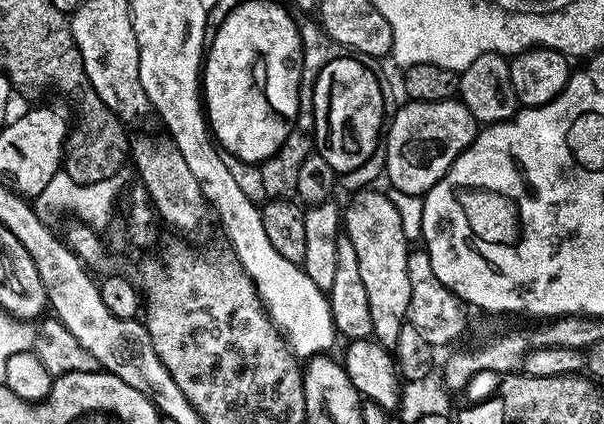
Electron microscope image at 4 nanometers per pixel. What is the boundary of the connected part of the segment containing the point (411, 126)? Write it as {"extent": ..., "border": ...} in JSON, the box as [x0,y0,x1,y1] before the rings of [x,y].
{"extent":[383,100,479,196],"border":[[[409,100],[405,104],[406,106],[394,118],[392,115],[391,121],[387,126],[387,133],[383,138],[385,174],[389,177],[390,183],[388,185],[392,189],[404,194],[424,196],[449,171],[453,161],[473,143],[474,138],[477,137],[479,123],[473,117],[473,113],[459,100],[444,102],[417,102]]]}

